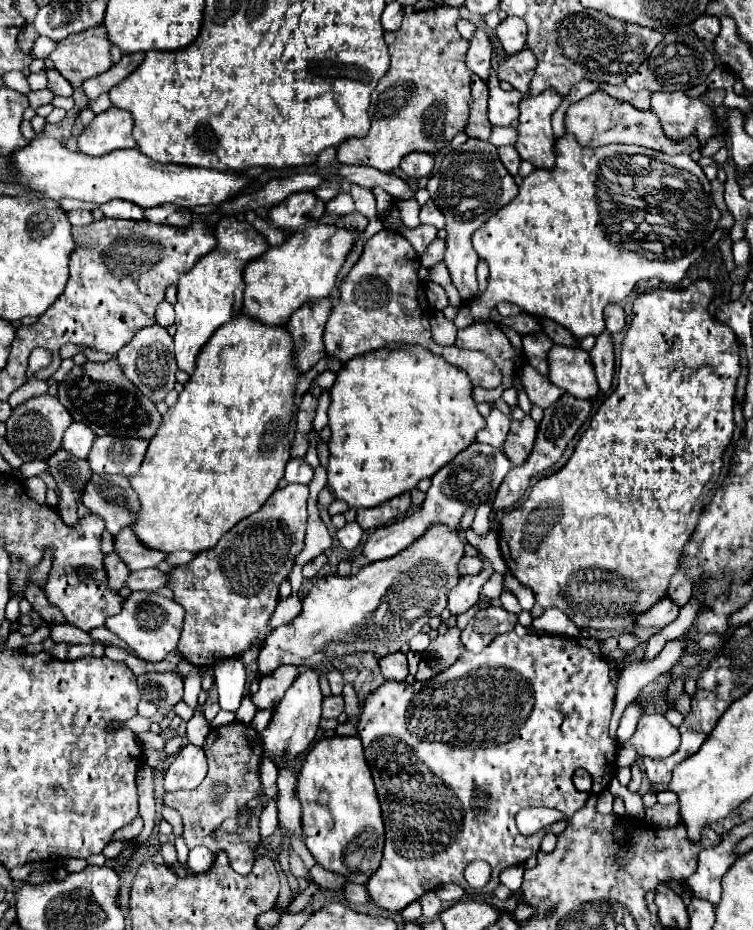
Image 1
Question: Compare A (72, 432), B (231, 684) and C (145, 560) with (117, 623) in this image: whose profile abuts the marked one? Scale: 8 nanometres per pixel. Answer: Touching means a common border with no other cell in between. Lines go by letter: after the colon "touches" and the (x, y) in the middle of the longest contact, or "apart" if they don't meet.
A: apart
B: apart
C: apart

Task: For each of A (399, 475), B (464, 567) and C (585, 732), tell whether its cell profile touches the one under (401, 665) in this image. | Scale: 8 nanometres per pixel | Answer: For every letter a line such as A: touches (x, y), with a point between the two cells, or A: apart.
A: apart
B: apart
C: touches (395, 680)

